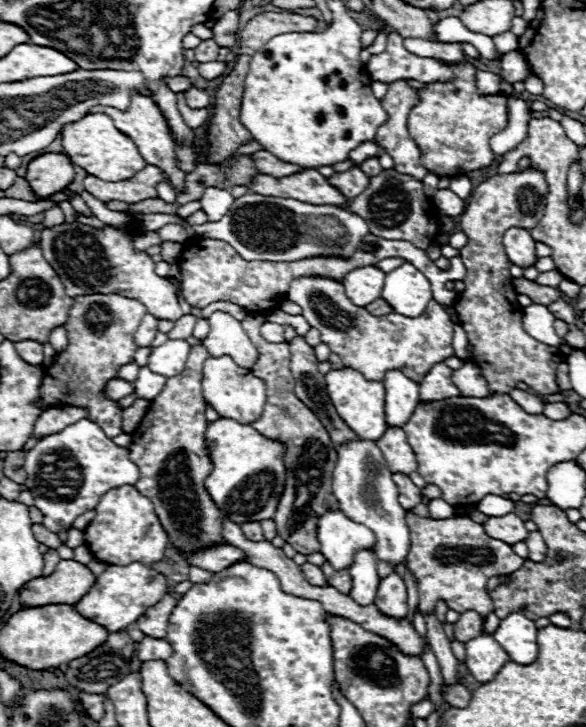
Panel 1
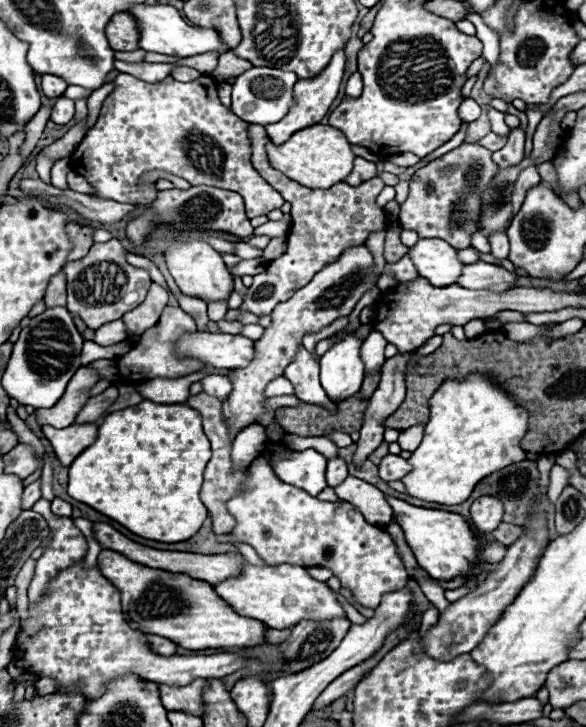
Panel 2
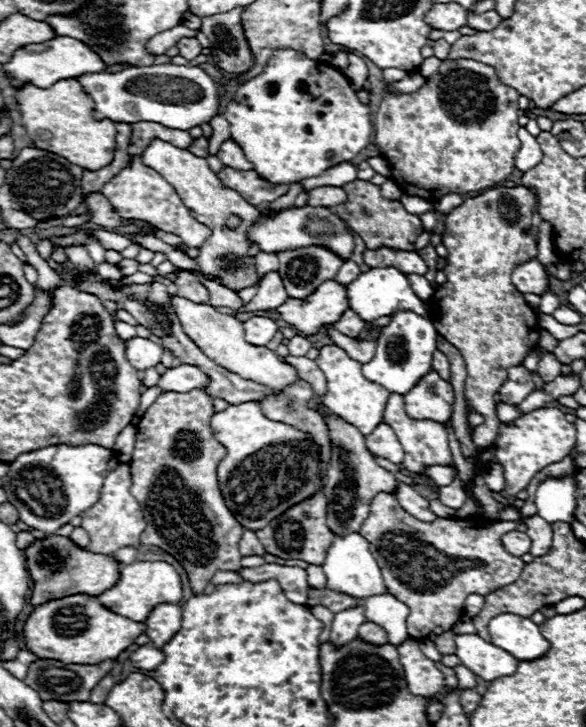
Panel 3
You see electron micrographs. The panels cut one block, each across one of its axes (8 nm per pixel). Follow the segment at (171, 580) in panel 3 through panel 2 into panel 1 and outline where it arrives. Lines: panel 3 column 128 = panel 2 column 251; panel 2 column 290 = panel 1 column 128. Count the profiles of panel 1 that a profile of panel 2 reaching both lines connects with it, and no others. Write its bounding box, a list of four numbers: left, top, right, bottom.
[74,562,168,632]

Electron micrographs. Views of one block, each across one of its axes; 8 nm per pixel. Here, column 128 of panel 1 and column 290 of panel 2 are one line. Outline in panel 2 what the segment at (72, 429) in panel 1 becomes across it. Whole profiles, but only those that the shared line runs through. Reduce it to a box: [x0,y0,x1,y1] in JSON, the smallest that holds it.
[270,448,328,496]

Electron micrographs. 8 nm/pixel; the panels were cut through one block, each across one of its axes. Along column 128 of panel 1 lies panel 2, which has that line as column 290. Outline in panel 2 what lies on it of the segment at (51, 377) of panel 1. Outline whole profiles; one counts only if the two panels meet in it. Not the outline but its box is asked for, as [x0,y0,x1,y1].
[222,246,376,436]

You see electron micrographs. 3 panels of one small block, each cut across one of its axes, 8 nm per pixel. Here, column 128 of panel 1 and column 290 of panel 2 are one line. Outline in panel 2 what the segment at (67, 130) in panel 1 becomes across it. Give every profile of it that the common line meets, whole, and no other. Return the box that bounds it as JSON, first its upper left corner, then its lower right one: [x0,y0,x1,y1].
[266,124,356,188]

